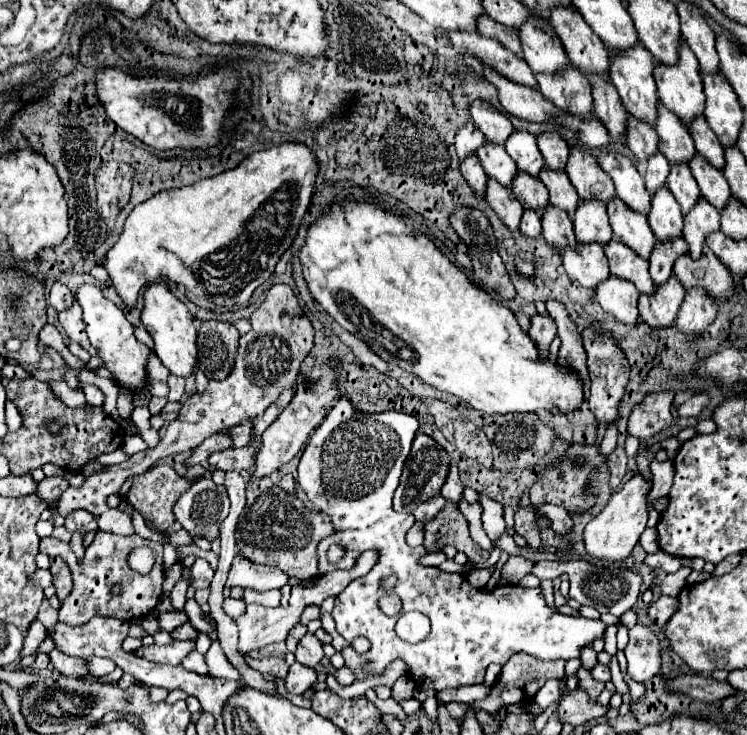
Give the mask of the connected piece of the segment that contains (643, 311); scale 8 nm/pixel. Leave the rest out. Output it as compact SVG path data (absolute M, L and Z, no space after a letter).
M672 278L668 284L662 284L656 288L654 296L640 296L638 300L638 310L640 318L650 326L650 328L670 328L676 324L676 316L680 312L680 306L684 302L684 286Z

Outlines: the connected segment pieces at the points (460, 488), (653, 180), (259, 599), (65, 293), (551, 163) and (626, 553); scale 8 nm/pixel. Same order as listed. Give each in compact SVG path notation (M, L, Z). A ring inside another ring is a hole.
M452 464L450 476L448 476L444 488L440 490L440 494L442 494L448 502L452 502L454 506L458 506L460 500L462 500L462 492L464 492L464 484L462 484L460 478L458 478L458 468L456 468L456 464Z
M656 156L656 160L648 160L648 170L646 170L646 190L650 192L650 196L654 196L658 192L658 188L662 188L668 180L670 174L670 164L668 160L664 160L664 156Z
M246 590L244 594L246 604L262 604L262 606L278 606L280 602L280 590L270 590L270 592L252 592Z
M54 282L52 288L50 288L50 294L48 294L48 302L58 312L62 312L62 310L66 310L66 308L72 306L74 298L72 298L72 294L70 294L70 290L66 286L62 286L60 282Z
M544 132L538 136L538 148L546 160L546 168L564 172L564 166L570 156L568 144L562 140L558 132Z
M638 474L630 478L620 492L616 492L606 508L584 528L584 548L596 560L606 562L624 562L630 558L640 534L646 528L648 510L646 510L646 494L650 492L650 484Z

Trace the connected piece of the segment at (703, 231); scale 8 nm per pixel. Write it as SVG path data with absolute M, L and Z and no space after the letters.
M700 198L700 204L684 218L684 240L688 242L692 260L702 256L702 248L712 232L720 232L720 212Z

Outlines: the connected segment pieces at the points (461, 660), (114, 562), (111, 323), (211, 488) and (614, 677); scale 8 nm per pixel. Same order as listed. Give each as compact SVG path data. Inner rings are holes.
M340 398L310 436L298 464L298 484L314 508L330 516L334 524L334 534L318 544L320 576L332 572L336 566L338 570L354 566L358 556L366 550L378 550L380 554L378 562L364 578L352 580L340 596L336 596L332 618L336 620L338 634L348 642L342 650L346 666L354 672L356 680L364 680L368 676L380 676L396 658L402 658L408 666L406 674L416 688L442 692L446 688L482 684L488 664L504 666L516 652L526 652L542 660L578 658L582 646L590 646L596 638L604 636L606 626L602 620L554 612L546 606L540 588L522 588L514 584L498 586L492 592L476 588L464 574L448 574L436 566L422 566L420 560L428 550L424 546L410 548L406 544L406 532L414 526L414 516L396 514L392 498L418 428L418 420L410 414L364 414L354 410L348 398ZM332 544L346 546L346 558L338 564L326 560L326 552ZM392 575L398 576L392 592L400 596L402 612L418 610L432 622L428 638L418 644L408 644L398 638L394 632L398 618L384 616L378 608L378 600L388 594L378 582ZM356 636L366 636L370 640L372 646L366 654L358 654L350 646Z
M96 532L94 542L86 548L86 556L80 562L66 542L60 542L54 536L48 536L44 538L44 552L50 556L60 556L70 566L70 572L72 572L74 588L72 588L72 594L66 598L66 608L60 608L60 622L64 624L82 626L94 616L114 616L118 620L130 622L134 618L148 614L160 602L162 582L164 582L160 542L140 538L138 534L116 536L110 532ZM136 546L150 546L156 552L156 562L148 574L140 574L128 566L128 556ZM114 584L122 586L122 592L118 596L112 596Z
M92 284L80 286L76 300L84 310L84 324L86 324L90 342L94 348L98 348L98 358L104 362L104 368L110 370L114 382L132 394L144 390L146 382L148 382L148 358L150 358L152 350L146 344L136 340L134 328L126 320L124 312L114 302L106 300L102 290Z
M212 478L196 480L174 504L174 516L182 524L182 528L192 536L202 536L210 542L214 542L220 536L220 524L228 516L228 510L230 510L230 498L226 486L214 484Z
M611 657L608 668L611 673L611 682L614 684L616 691L622 695L629 692L629 687L623 679L623 674L616 657Z

